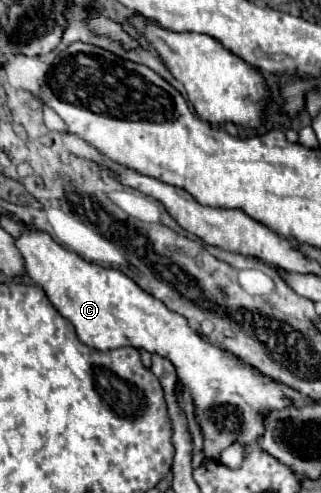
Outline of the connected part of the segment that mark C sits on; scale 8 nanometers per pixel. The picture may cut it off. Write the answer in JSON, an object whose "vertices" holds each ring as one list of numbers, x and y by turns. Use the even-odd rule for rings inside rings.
{"vertices":[[22,229,20,239,16,239,16,247,22,253,26,261,26,273,30,279,40,285,50,303,74,325,76,335,82,343,88,347,94,347,98,351,110,351,118,347,134,347,144,349,148,353,160,355,176,367,178,383,182,391,186,391,194,401,194,415,204,435,204,447,202,453,206,459,220,459,220,453,230,447,232,443,240,443,242,449,248,445,254,445,264,435,264,421,274,409,284,409,292,405,292,399,288,395,288,389,278,381,266,381,264,375,260,375,258,369,252,365,236,361,232,355,222,351,220,347,208,343,202,339,186,321,186,317,170,311,162,301,156,301,156,297,148,295,144,289,140,289,130,277,126,277,122,271,112,267,102,267,98,263,86,263,76,253,68,253,62,245,58,245,48,233,34,231,34,229]]}

